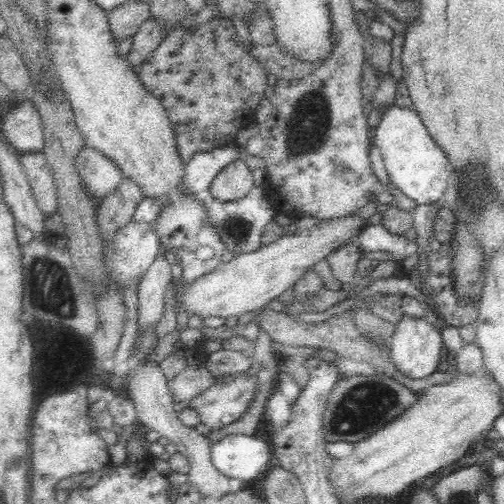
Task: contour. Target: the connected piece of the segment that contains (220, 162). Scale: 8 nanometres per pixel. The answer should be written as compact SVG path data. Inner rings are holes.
M228 144L192 155L185 164L180 189L199 198L209 190L210 183L222 168L239 158L239 146Z

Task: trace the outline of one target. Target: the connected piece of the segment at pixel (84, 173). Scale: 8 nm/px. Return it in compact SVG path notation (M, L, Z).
M84 146L78 152L75 167L85 185L87 195L97 201L116 190L123 178L122 171L115 162L89 146Z

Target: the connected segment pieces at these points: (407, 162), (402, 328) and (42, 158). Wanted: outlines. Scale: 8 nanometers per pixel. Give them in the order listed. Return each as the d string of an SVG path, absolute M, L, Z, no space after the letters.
M394 102L386 112L382 112L375 129L375 145L381 151L391 183L417 205L437 202L448 188L453 167L443 148L428 134L413 105L401 108Z
M405 315L400 322L395 324L395 331L389 339L389 355L407 378L422 380L428 378L430 374L438 371L440 354L442 354L443 342L441 334L425 317L414 318Z
M43 151L33 153L17 153L20 166L28 179L33 197L44 216L56 212L59 203L57 186L50 163Z

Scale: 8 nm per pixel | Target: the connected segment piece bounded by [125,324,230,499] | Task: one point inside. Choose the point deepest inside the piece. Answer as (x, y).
(147, 387)

